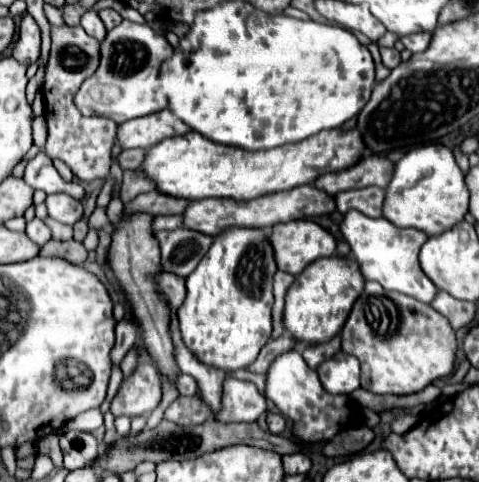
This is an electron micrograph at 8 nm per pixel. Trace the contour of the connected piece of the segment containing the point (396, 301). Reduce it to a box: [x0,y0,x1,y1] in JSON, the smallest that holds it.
[339,281,457,393]

